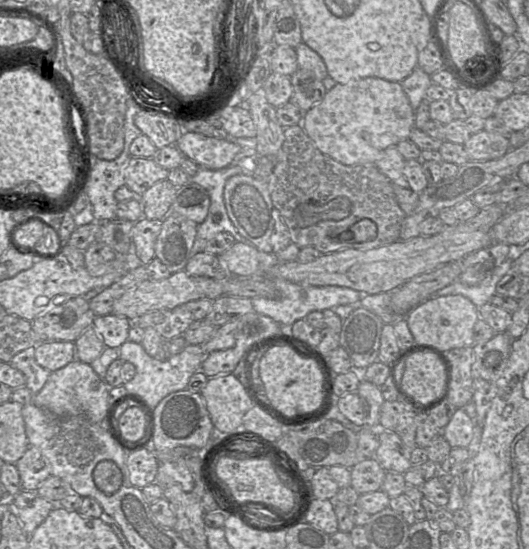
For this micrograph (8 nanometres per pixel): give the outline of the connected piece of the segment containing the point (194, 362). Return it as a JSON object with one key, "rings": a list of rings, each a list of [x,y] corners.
{"rings":[[[127,340],[119,347],[119,359],[132,363],[136,368],[133,379],[123,386],[128,392],[139,394],[152,408],[167,395],[187,389],[191,376],[201,369],[204,358],[205,350],[201,345],[187,344],[183,351],[166,360],[159,360],[147,354],[141,343]]]}

